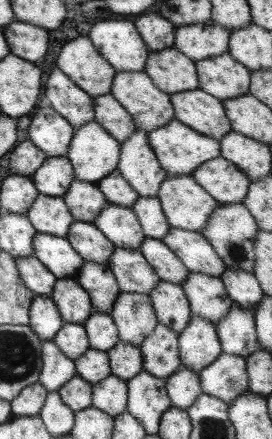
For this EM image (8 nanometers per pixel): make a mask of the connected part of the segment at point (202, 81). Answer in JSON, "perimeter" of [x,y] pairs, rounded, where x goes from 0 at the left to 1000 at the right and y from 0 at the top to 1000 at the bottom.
{"perimeter":[[[835,118],[717,141],[732,205],[801,230],[915,216],[919,166]]]}

